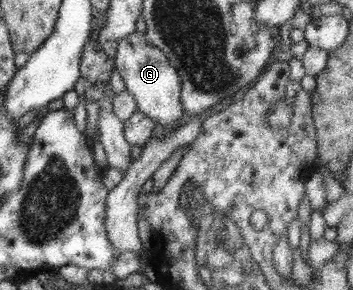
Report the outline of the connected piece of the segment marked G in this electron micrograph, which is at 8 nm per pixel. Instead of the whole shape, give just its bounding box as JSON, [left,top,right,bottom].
[113,30,184,129]

